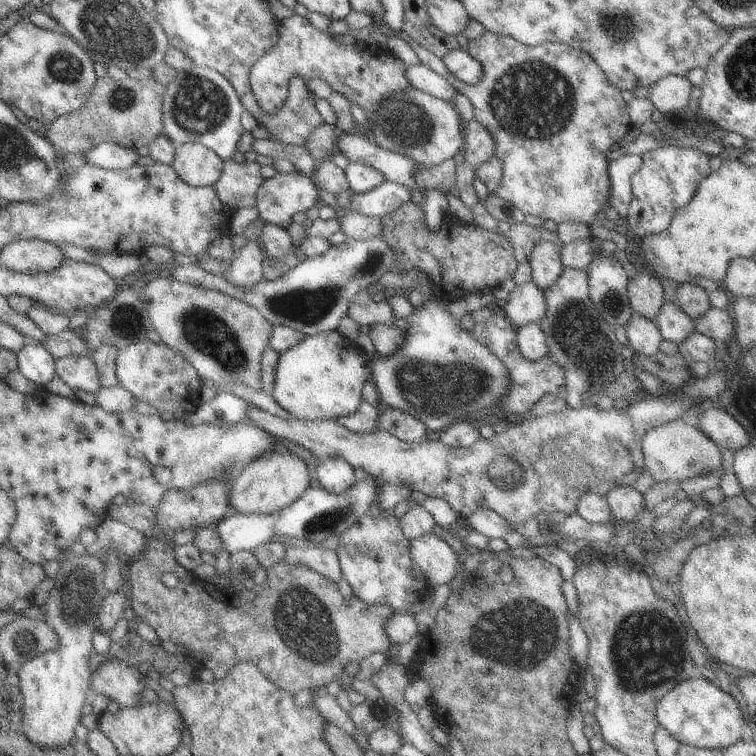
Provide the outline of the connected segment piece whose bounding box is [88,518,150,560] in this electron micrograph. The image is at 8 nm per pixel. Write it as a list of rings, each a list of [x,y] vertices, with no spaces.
[[[110,518],[104,519],[101,525],[95,529],[95,533],[98,536],[97,542],[88,548],[92,554],[106,552],[107,547],[114,546],[118,548],[120,554],[128,554],[135,560],[140,556],[150,536],[126,523]]]

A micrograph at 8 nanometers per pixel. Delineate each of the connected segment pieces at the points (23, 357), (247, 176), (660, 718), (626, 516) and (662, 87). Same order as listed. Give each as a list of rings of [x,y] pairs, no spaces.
[[[27,341],[17,353],[17,370],[38,386],[48,384],[57,375],[55,358],[44,345],[33,341]]]
[[[228,159],[223,171],[213,186],[222,204],[228,211],[235,212],[256,204],[257,188],[266,180],[261,173],[261,160],[241,164]]]
[[[696,675],[667,692],[655,708],[655,721],[678,742],[705,749],[723,749],[741,738],[746,721],[734,697],[703,676]]]
[[[619,485],[610,490],[606,497],[617,522],[630,523],[637,520],[648,504],[648,498],[633,485]]]
[[[668,75],[650,88],[648,98],[665,116],[670,115],[688,108],[692,86],[687,77]]]

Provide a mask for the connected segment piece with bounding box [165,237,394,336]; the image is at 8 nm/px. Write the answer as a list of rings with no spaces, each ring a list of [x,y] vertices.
[[[354,238],[330,248],[323,254],[301,260],[290,272],[276,280],[262,279],[254,286],[243,287],[231,283],[223,273],[211,275],[198,264],[172,265],[165,275],[181,283],[212,289],[255,307],[274,325],[282,325],[306,336],[337,330],[349,312],[355,296],[374,285],[394,264],[393,250],[383,238]]]

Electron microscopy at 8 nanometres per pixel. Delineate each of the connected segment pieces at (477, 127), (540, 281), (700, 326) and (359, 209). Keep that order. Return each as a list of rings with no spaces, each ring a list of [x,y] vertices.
[[[475,118],[469,121],[468,128],[464,132],[466,151],[464,160],[473,166],[487,161],[495,154],[495,140],[491,132]]]
[[[543,240],[534,246],[528,258],[531,264],[531,278],[544,290],[556,284],[564,270],[561,261],[562,248],[563,244],[558,241]]]
[[[710,307],[695,320],[694,324],[699,333],[709,336],[712,340],[727,342],[735,336],[734,318],[731,309],[718,310]]]
[[[388,180],[373,188],[370,192],[354,193],[350,197],[349,211],[379,219],[386,214],[393,213],[404,202],[410,201],[409,188]]]

